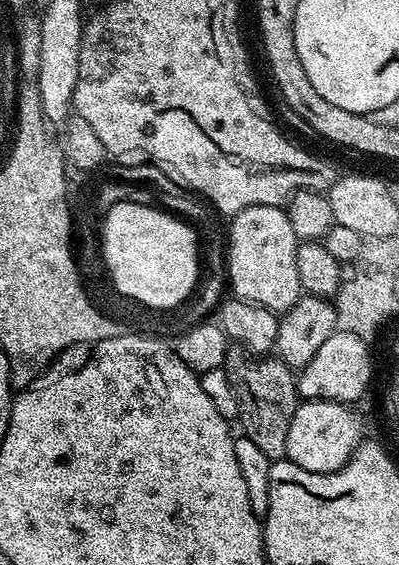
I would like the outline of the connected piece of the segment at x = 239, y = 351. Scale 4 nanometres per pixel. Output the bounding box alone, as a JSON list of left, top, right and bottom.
[224,345,300,461]

